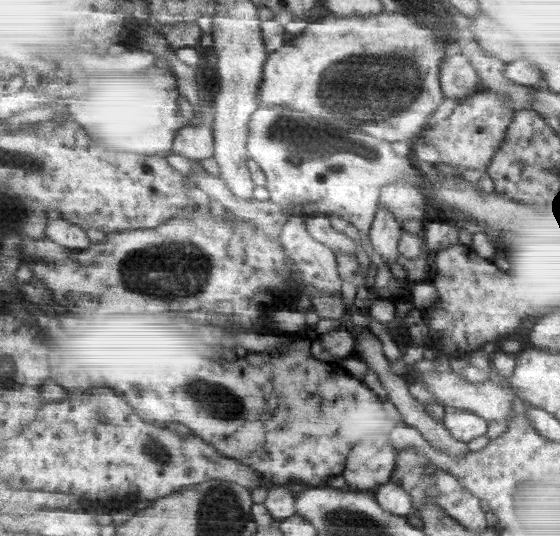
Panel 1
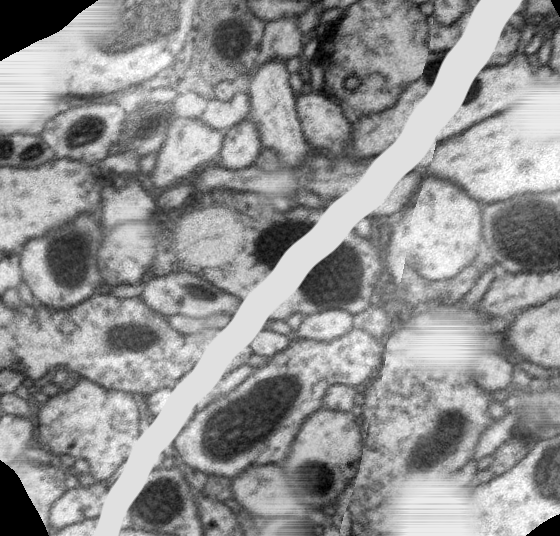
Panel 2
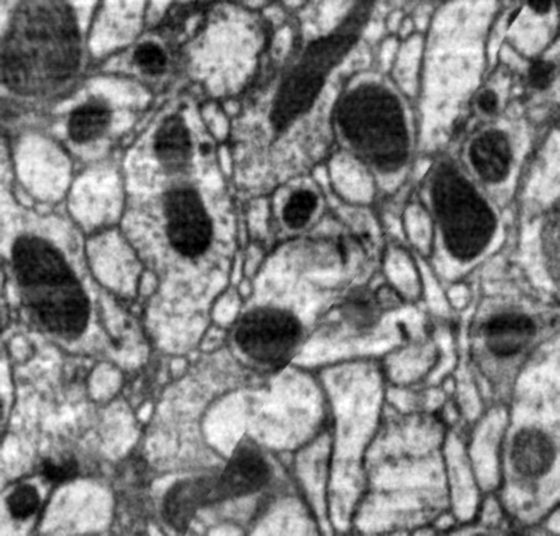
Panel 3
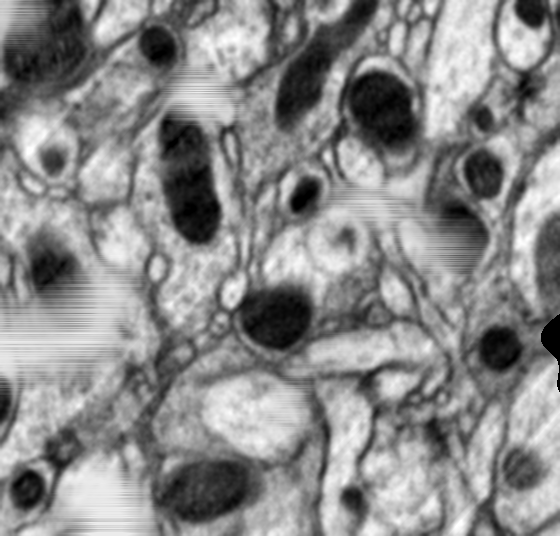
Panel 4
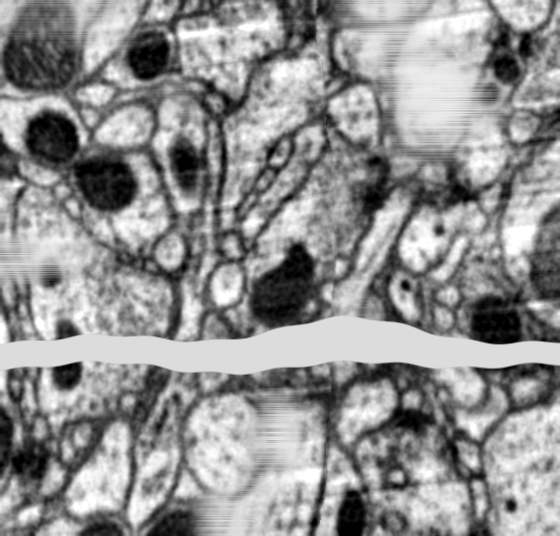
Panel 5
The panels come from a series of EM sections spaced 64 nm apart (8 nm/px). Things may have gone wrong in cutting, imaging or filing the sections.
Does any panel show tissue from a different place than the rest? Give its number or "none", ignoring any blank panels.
1

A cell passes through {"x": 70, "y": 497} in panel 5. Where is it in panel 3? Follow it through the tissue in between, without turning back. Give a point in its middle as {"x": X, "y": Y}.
{"x": 81, "y": 507}

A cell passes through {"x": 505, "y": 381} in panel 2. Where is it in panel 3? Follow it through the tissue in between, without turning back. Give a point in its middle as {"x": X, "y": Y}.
{"x": 105, "y": 381}

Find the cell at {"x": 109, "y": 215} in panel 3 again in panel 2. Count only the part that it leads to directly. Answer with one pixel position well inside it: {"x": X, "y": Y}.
{"x": 263, "y": 489}

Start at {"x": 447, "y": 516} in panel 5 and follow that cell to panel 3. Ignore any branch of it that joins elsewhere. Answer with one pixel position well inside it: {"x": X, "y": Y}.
{"x": 407, "y": 478}

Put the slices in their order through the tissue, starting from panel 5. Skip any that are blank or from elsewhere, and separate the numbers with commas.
5, 2, 4, 3

